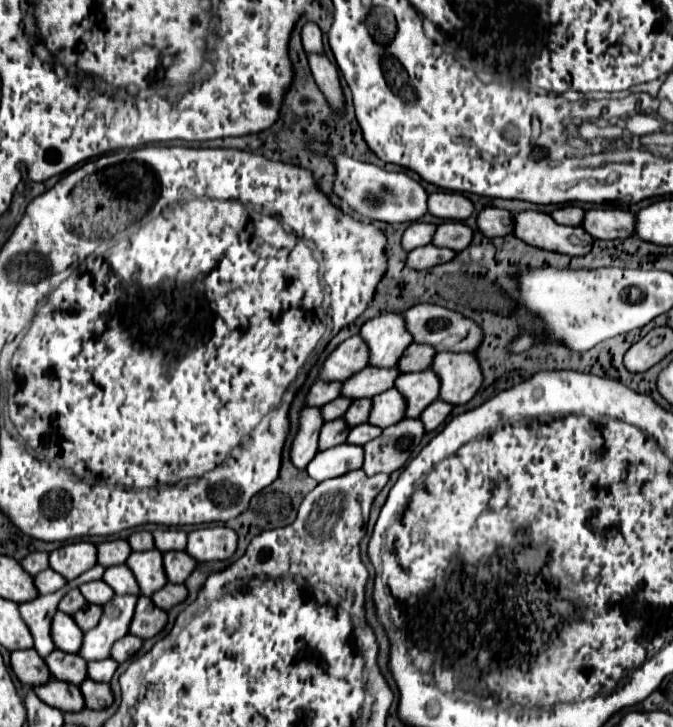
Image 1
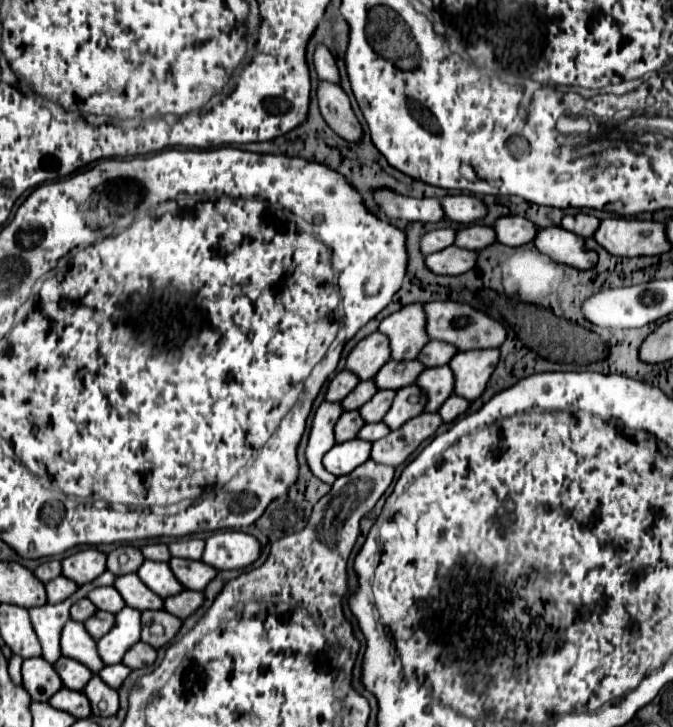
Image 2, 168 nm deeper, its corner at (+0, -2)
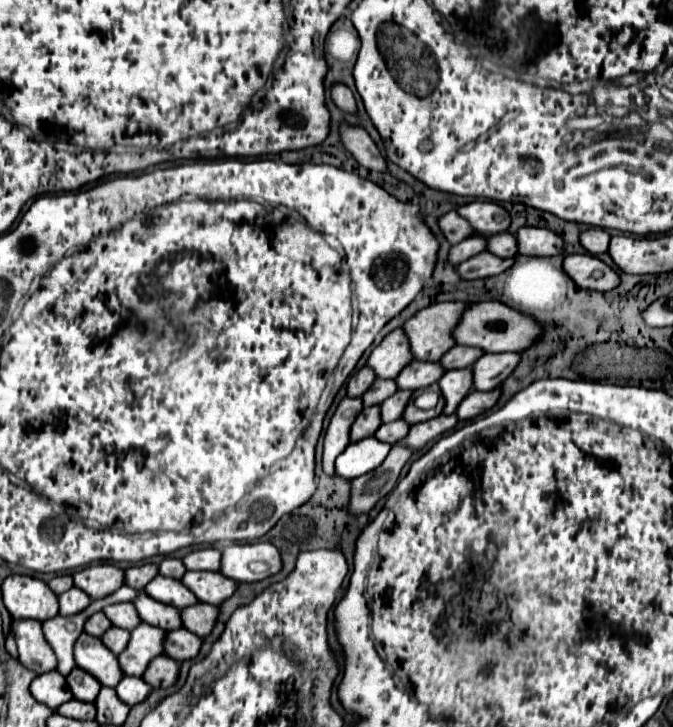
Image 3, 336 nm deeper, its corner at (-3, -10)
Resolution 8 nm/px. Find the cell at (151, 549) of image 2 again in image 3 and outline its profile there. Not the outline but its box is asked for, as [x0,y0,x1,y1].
[160,558,186,580]

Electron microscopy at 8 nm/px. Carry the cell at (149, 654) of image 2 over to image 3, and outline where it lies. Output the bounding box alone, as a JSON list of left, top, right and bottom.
[144,656,180,688]

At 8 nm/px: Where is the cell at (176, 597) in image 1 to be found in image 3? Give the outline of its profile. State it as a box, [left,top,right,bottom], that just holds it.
[182,602,220,638]

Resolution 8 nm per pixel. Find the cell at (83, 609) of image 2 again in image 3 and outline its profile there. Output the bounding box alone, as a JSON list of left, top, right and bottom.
[86,612,112,636]

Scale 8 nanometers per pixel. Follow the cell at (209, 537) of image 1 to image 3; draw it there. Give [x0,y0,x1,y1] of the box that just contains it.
[222,544,282,582]

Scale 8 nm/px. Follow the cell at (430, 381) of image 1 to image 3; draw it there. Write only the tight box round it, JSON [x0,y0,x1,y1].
[440,368,472,414]

